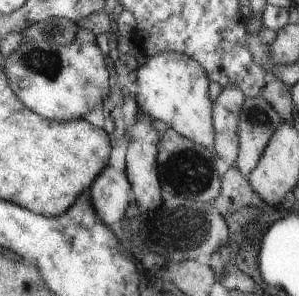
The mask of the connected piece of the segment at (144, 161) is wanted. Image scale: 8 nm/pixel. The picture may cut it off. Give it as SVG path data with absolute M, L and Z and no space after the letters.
M136 105L136 123L130 127L130 145L126 147L125 174L131 184L132 198L139 208L155 209L162 203L156 173L156 154L161 133L151 126L151 118Z

